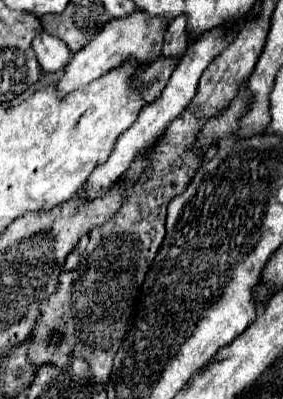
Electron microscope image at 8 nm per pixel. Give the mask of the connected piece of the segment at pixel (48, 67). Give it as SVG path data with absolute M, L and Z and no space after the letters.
M43 32L33 40L33 50L37 54L39 66L45 72L57 72L59 68L63 68L69 62L69 48L65 42L61 42L59 38L53 38L51 34Z

